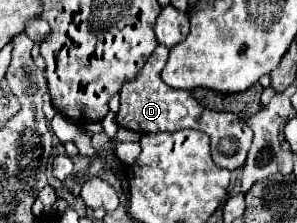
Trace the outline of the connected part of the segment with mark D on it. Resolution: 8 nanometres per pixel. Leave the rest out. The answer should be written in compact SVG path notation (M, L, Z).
M159 44L155 48L155 52L149 56L149 60L145 62L145 66L139 70L139 76L123 82L121 92L119 92L121 110L117 112L117 124L121 128L125 126L127 130L133 130L139 134L165 132L165 130L173 132L173 130L181 130L181 128L201 130L201 132L209 134L209 138L211 138L211 154L213 154L215 164L225 170L239 170L245 164L245 156L247 156L251 140L253 140L251 128L241 118L231 120L231 116L237 116L233 112L207 110L191 96L191 92L169 88L161 80L161 70L167 64L167 56L169 56L169 48Z

